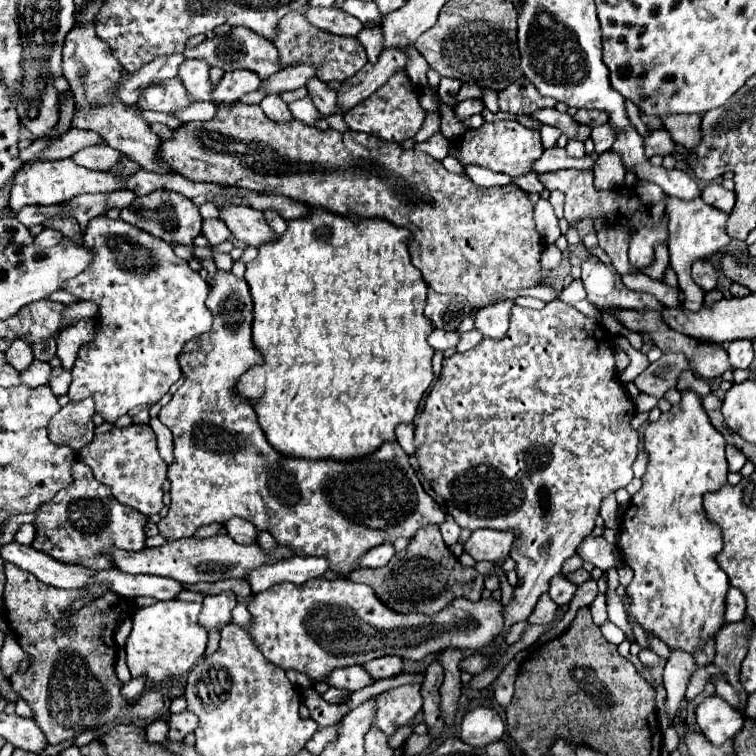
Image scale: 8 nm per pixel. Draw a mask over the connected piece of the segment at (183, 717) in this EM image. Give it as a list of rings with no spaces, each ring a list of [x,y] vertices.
[[[188,710],[180,712],[180,714],[172,714],[170,720],[168,720],[168,728],[170,728],[168,738],[170,740],[184,740],[186,734],[196,730],[196,724],[198,724],[196,714],[192,714]]]

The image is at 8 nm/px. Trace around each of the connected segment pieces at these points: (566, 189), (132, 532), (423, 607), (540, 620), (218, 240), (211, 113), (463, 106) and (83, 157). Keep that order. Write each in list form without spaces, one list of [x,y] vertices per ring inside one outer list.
[[[556,170],[556,172],[544,172],[538,176],[540,182],[544,184],[546,190],[562,190],[566,194],[566,204],[564,204],[564,218],[572,224],[576,220],[580,220],[582,216],[604,216],[610,220],[610,224],[624,224],[630,228],[632,232],[632,240],[630,240],[630,262],[636,268],[644,268],[648,264],[652,264],[654,260],[654,244],[660,240],[668,238],[668,230],[666,230],[666,218],[662,218],[660,226],[654,226],[650,222],[650,214],[648,208],[640,202],[640,198],[636,196],[636,192],[632,190],[606,190],[600,192],[594,188],[592,184],[592,172],[588,170]]]
[[[74,462],[72,470],[74,484],[60,490],[52,498],[52,502],[44,504],[36,512],[36,538],[32,542],[32,548],[52,556],[58,562],[82,564],[94,570],[110,570],[114,568],[112,560],[102,556],[102,552],[112,546],[124,550],[142,550],[146,540],[144,526],[148,518],[114,500],[110,488],[100,484],[86,464]]]
[[[436,524],[420,528],[416,536],[410,540],[408,548],[396,552],[386,566],[356,568],[356,572],[352,572],[348,578],[352,582],[372,586],[376,596],[380,596],[380,602],[386,604],[388,608],[394,608],[394,612],[400,614],[416,612],[434,616],[436,612],[446,608],[454,598],[466,598],[470,602],[478,602],[484,590],[484,576],[478,574],[474,568],[462,566],[460,560],[456,560],[450,548],[442,542],[442,534]]]
[[[542,594],[542,598],[538,600],[538,606],[532,610],[532,616],[528,618],[530,624],[550,624],[556,616],[556,610],[558,610],[558,604],[548,596],[548,594]]]
[[[210,218],[210,220],[202,222],[202,234],[208,238],[210,246],[216,246],[216,244],[222,244],[224,240],[228,240],[232,232],[220,218]]]
[[[196,102],[186,110],[174,112],[172,116],[180,118],[182,122],[192,122],[192,120],[210,120],[216,116],[216,112],[218,112],[218,108],[212,102]]]
[[[470,98],[470,100],[462,100],[462,102],[458,102],[458,104],[456,104],[456,108],[454,108],[454,114],[456,114],[456,118],[462,122],[462,120],[466,120],[466,118],[468,118],[468,116],[472,116],[472,114],[482,112],[482,108],[484,108],[482,100]]]
[[[102,144],[102,146],[92,146],[92,148],[84,148],[80,152],[76,152],[72,156],[72,160],[84,168],[90,168],[90,170],[112,170],[118,162],[120,162],[122,154],[116,152],[114,148],[110,148],[108,144]]]

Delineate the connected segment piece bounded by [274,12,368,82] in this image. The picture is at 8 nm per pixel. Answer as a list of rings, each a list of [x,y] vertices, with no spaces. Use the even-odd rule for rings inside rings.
[[[290,12],[280,20],[278,26],[278,36],[274,40],[274,46],[280,52],[280,62],[284,66],[294,66],[300,62],[316,66],[318,78],[322,82],[332,82],[332,80],[346,80],[354,76],[368,60],[364,60],[364,46],[358,42],[358,38],[344,38],[336,36],[324,30],[318,30],[316,26],[308,24],[306,16],[300,12]]]

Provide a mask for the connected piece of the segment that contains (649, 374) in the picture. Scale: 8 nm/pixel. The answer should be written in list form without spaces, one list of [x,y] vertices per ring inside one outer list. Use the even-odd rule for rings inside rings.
[[[662,354],[660,360],[652,362],[640,376],[634,378],[634,384],[640,392],[662,398],[668,390],[676,388],[676,382],[682,372],[690,370],[686,358],[676,358],[676,354]]]

